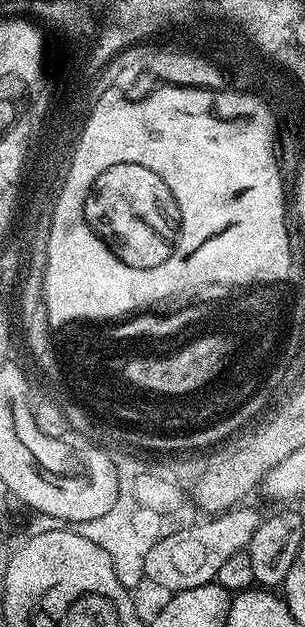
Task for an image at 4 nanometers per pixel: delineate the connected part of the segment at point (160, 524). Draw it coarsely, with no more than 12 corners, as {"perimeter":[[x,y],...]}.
{"perimeter":[[112,508],[74,522],[110,554],[126,589],[145,579],[146,554],[193,523],[194,508]]}

